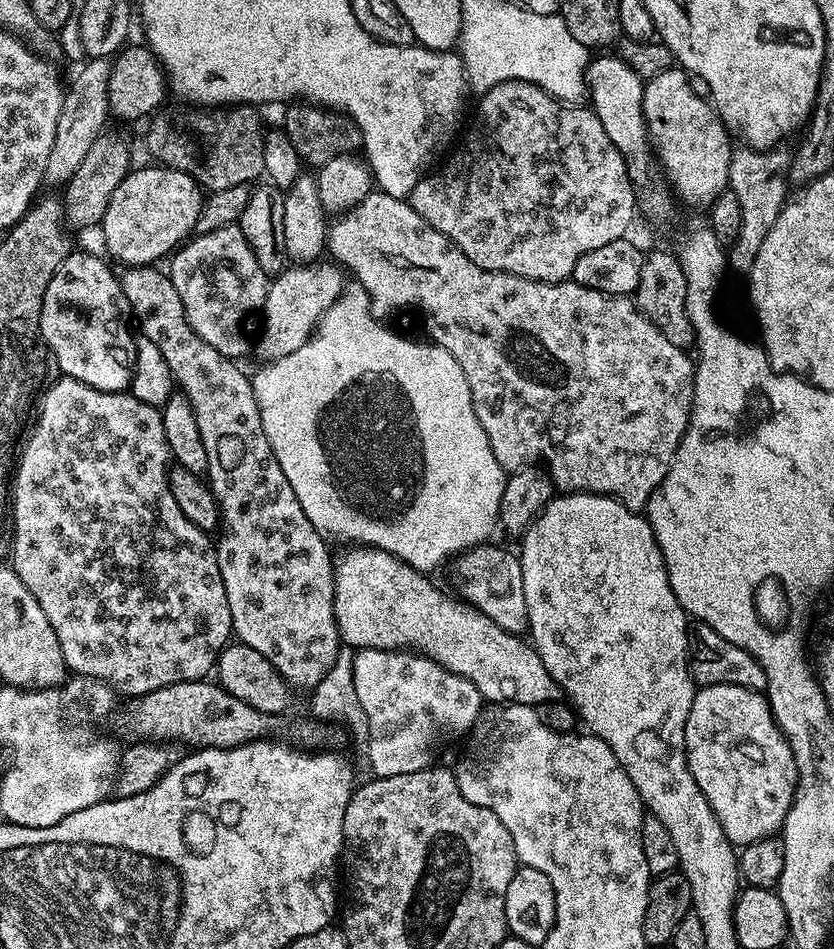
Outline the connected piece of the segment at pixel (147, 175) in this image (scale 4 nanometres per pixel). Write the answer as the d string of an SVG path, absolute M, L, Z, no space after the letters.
M160 164L137 167L114 190L100 223L109 252L125 267L147 267L183 245L196 229L204 194L184 171Z

